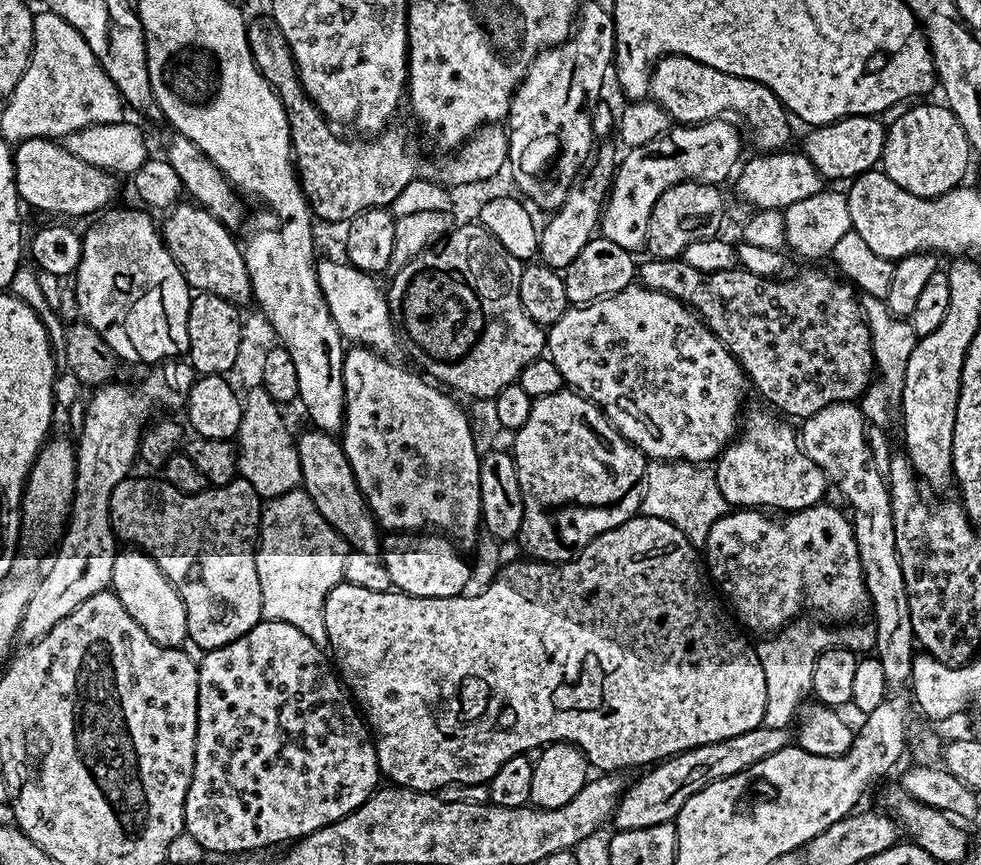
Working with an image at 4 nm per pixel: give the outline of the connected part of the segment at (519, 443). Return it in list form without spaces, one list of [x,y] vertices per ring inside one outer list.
[[[561,390],[554,394],[546,394],[546,398],[538,398],[532,401],[532,409],[530,416],[526,418],[526,422],[521,428],[515,429],[512,440],[512,448],[510,447],[510,455],[516,464],[516,473],[518,474],[518,486],[522,490],[522,502],[524,503],[524,517],[522,518],[522,526],[518,537],[518,545],[525,557],[539,560],[541,562],[563,562],[570,560],[578,555],[579,552],[590,542],[594,542],[594,538],[598,538],[602,534],[606,534],[606,530],[614,530],[618,526],[622,526],[622,522],[626,522],[631,516],[640,512],[640,499],[644,493],[644,470],[646,467],[646,457],[643,452],[629,444],[625,440],[619,430],[604,417],[600,407],[592,404],[585,396],[581,396],[575,390]]]

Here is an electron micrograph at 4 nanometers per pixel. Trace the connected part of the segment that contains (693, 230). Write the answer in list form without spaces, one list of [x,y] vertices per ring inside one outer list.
[[[683,180],[670,186],[654,202],[648,219],[647,255],[658,260],[675,260],[683,257],[686,246],[719,237],[724,224],[724,198],[720,191],[717,185],[703,184],[701,180]]]

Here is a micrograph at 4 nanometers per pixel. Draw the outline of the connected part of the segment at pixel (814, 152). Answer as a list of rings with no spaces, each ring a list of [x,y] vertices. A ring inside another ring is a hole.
[[[847,116],[832,124],[817,124],[809,127],[804,136],[802,151],[825,181],[851,181],[863,172],[871,172],[881,163],[884,154],[886,127],[876,116]]]

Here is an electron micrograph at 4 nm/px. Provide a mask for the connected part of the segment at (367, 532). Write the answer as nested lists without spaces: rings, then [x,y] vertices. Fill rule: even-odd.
[[[307,430],[295,437],[298,458],[300,459],[300,483],[302,491],[318,506],[318,514],[334,526],[355,551],[376,556],[382,548],[382,536],[378,531],[375,516],[364,500],[360,487],[352,473],[341,441],[335,435],[319,430]]]

